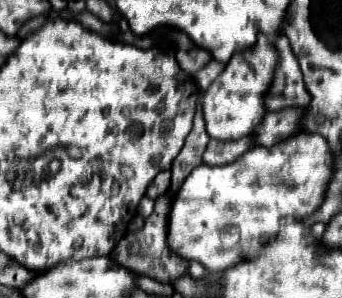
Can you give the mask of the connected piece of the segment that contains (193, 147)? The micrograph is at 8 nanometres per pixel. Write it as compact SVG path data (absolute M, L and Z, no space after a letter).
M197 108L193 130L189 132L185 146L181 148L181 154L177 154L177 158L173 160L173 166L171 166L171 174L173 174L171 190L175 190L175 186L181 186L181 182L189 176L189 170L193 170L193 166L203 164L201 156L205 152L207 142L209 142L209 136L205 132L203 114L201 114L201 108Z

